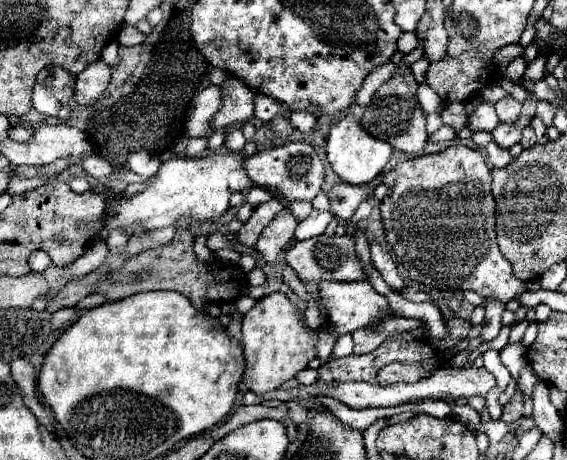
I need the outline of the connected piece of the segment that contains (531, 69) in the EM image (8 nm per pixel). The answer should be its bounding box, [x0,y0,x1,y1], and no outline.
[524,54,546,82]

